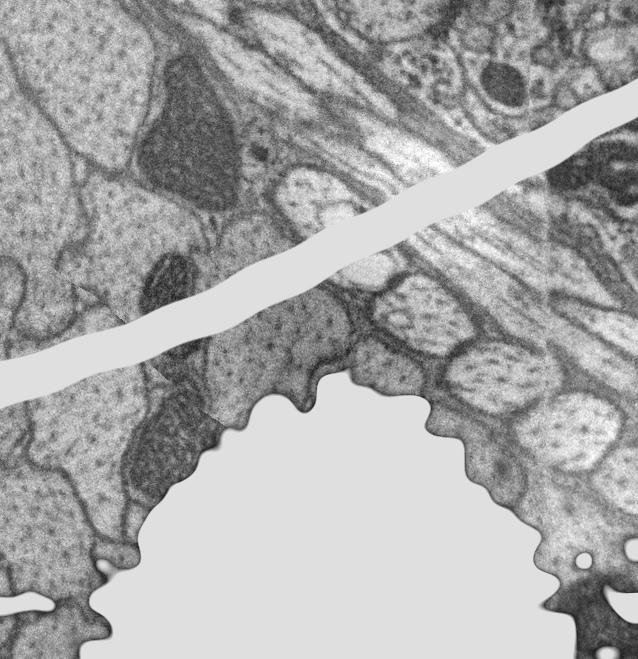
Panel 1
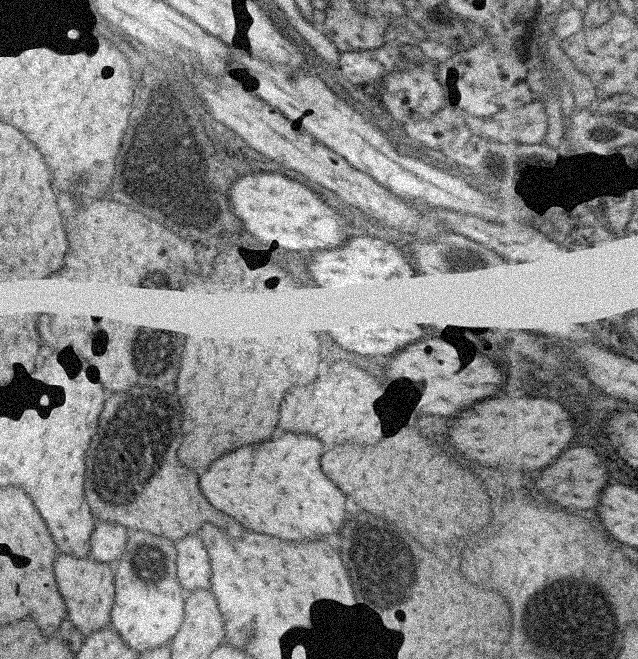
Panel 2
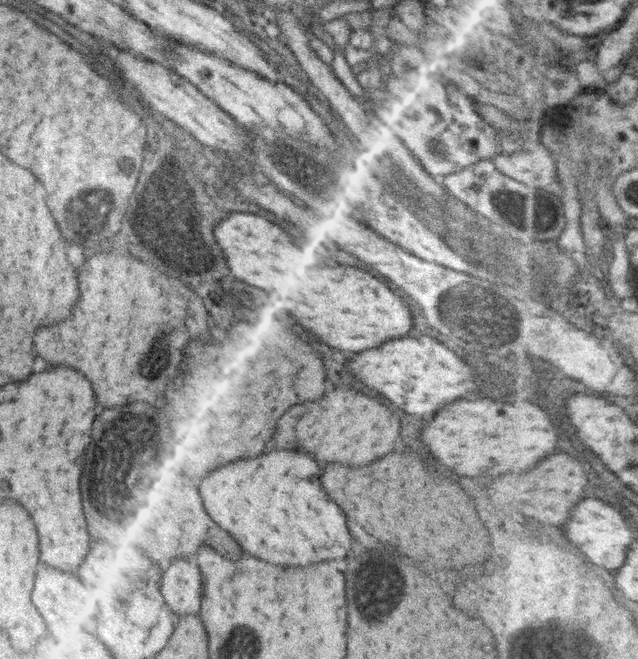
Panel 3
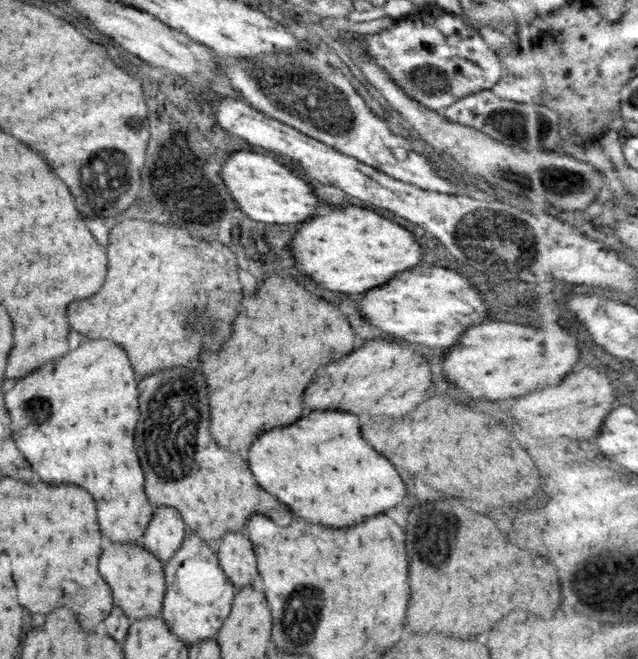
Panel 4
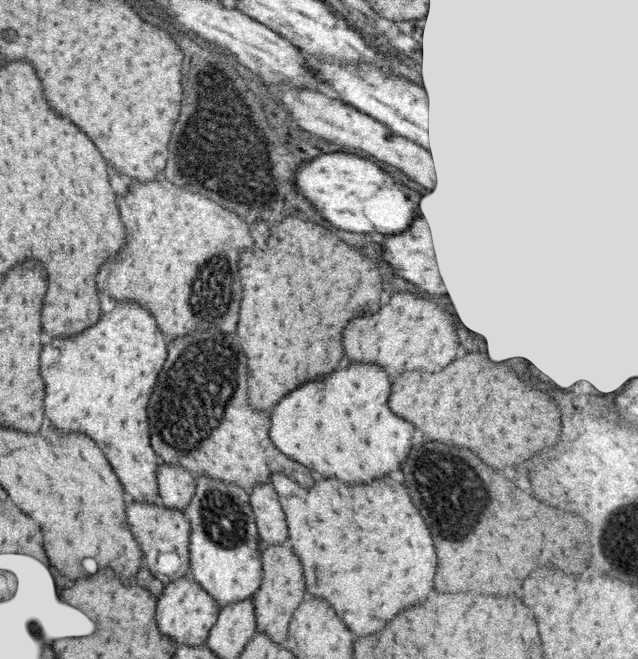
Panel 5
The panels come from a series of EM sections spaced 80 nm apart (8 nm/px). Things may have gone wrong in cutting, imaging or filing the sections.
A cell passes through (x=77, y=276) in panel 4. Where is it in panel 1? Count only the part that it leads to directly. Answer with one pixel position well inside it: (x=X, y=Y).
(x=2, y=173)

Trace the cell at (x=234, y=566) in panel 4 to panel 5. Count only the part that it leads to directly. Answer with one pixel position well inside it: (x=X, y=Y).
(x=268, y=514)

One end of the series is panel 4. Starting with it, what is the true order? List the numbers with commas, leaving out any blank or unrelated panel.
4, 3, 2, 5, 1

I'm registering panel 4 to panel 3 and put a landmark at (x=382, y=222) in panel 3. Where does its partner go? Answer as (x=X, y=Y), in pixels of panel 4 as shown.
(x=388, y=161)

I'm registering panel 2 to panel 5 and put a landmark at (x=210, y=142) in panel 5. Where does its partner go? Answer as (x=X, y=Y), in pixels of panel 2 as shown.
(x=158, y=152)

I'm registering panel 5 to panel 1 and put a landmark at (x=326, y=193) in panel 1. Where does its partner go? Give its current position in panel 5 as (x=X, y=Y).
(x=364, y=177)

